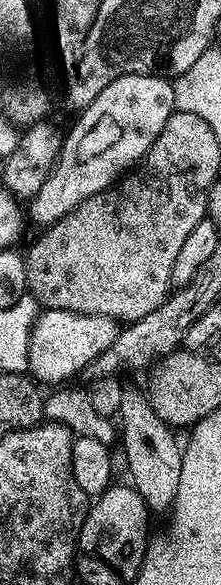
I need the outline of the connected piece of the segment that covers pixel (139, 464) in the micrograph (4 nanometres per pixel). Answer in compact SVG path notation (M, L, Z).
M123 401L117 413L120 423L120 443L126 454L126 467L130 470L129 482L144 497L151 512L169 512L174 505L176 489L180 486L180 469L182 468L183 444L178 443L175 428L151 409L149 402L130 403Z

